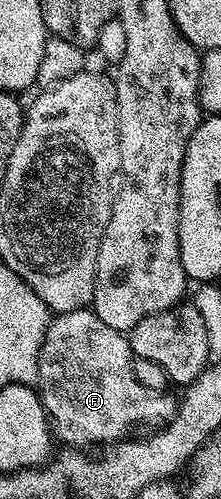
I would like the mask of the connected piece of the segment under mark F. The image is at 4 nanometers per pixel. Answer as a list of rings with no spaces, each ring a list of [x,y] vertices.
[[[91,308],[56,314],[49,321],[48,331],[42,340],[42,352],[38,356],[38,393],[49,416],[51,429],[59,441],[60,438],[64,441],[65,447],[100,448],[121,441],[127,430],[143,422],[160,424],[176,415],[177,399],[160,390],[151,390],[146,383],[140,382],[132,362],[134,355],[127,337],[121,331],[110,328],[110,324],[102,324]]]

